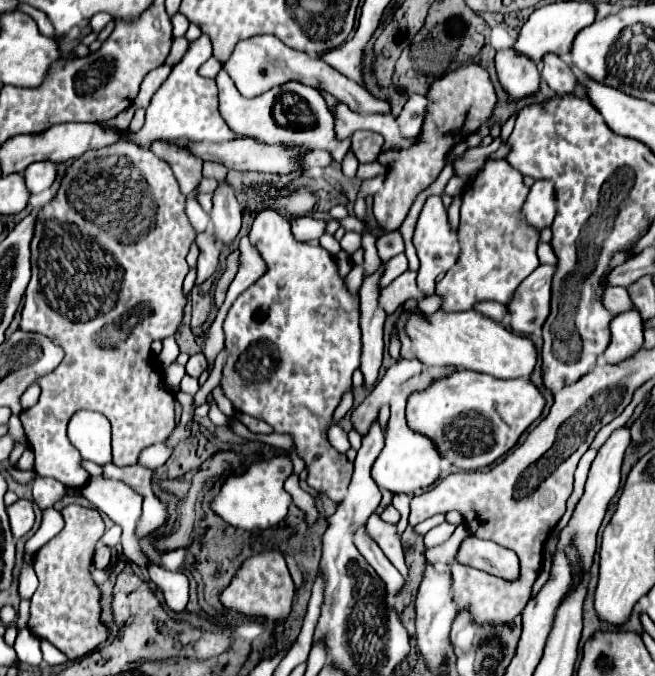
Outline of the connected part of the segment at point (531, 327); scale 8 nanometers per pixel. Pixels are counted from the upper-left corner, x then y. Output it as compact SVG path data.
M537 266L515 290L509 304L511 308L511 328L517 334L539 334L541 326L549 314L551 300L551 276L555 266Z

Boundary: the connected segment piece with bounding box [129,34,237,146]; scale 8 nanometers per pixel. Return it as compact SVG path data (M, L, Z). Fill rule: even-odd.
M201 34L197 40L189 42L189 48L179 64L173 66L169 78L159 86L153 94L149 108L146 108L145 123L137 134L129 134L135 144L147 146L153 140L175 140L175 138L191 138L191 140L209 140L223 142L237 138L229 126L223 122L217 110L217 86L215 80L201 78L197 74L199 66L211 58L211 40L207 34Z

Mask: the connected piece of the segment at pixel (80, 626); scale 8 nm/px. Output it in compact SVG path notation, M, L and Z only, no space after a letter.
M79 504L65 506L61 514L65 518L65 528L41 546L33 558L39 588L31 598L29 630L37 638L49 640L69 660L77 660L107 638L107 628L99 620L99 590L89 576L91 556L97 540L105 532L105 524L95 508Z

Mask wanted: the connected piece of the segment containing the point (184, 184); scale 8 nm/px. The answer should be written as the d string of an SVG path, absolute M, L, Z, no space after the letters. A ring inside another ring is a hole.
M155 142L151 146L151 150L165 162L169 162L169 166L173 168L173 174L181 186L183 194L189 194L201 180L201 166L203 162L195 156L191 156L187 150L177 148L173 144L167 142Z

